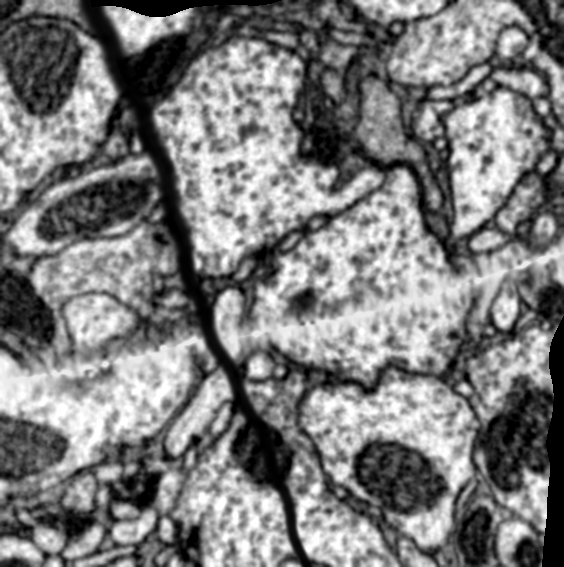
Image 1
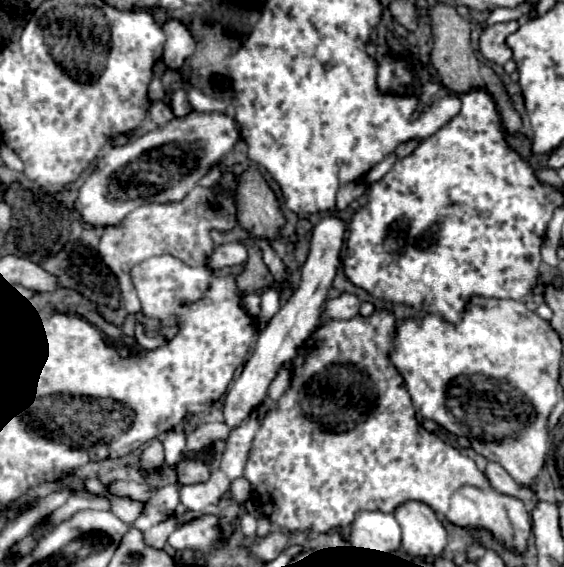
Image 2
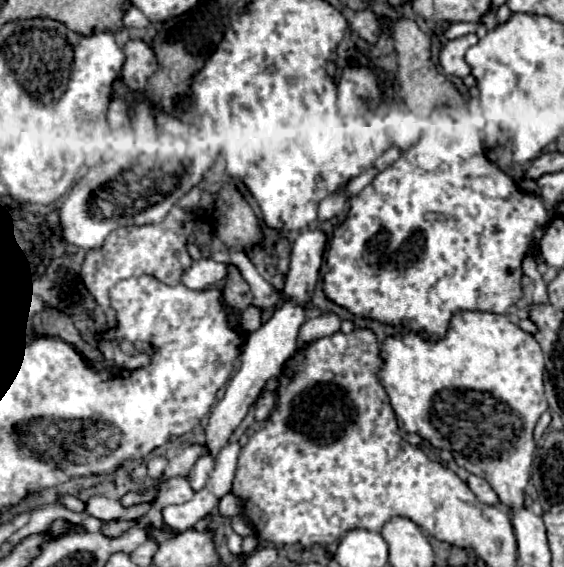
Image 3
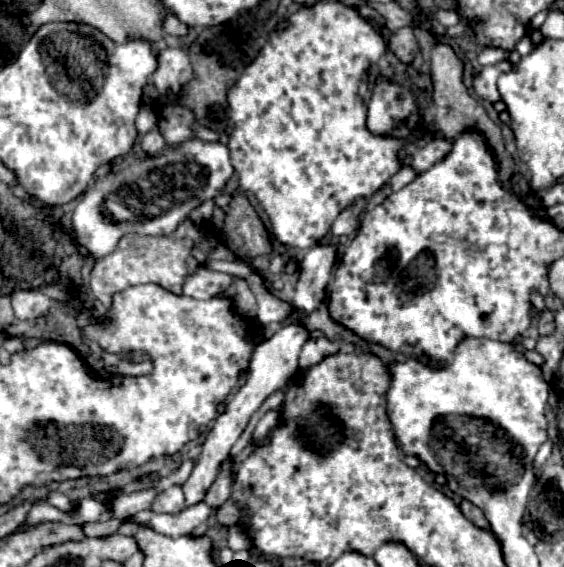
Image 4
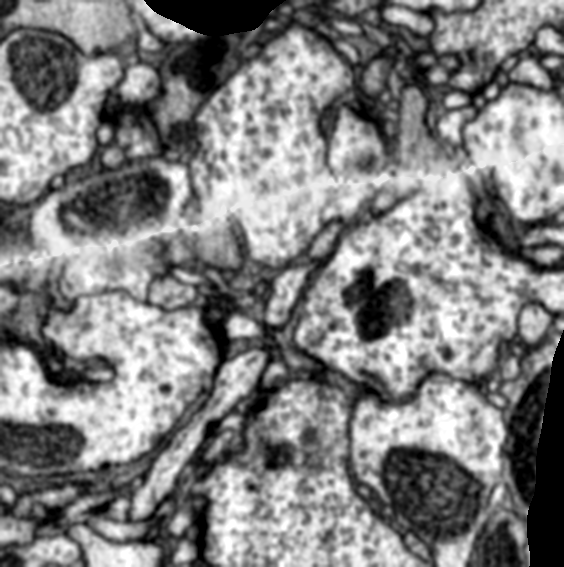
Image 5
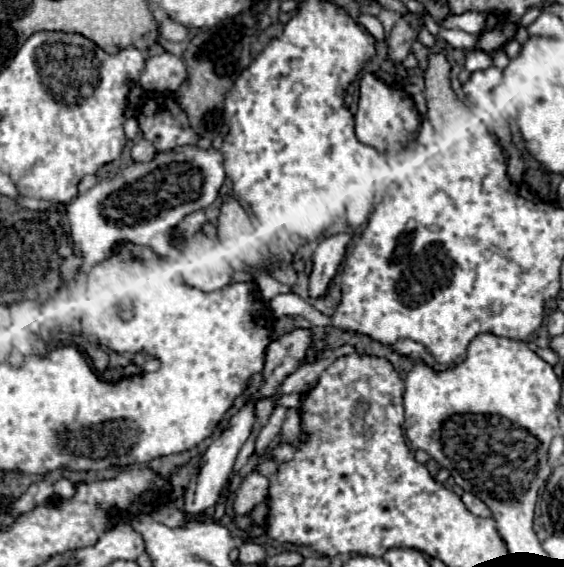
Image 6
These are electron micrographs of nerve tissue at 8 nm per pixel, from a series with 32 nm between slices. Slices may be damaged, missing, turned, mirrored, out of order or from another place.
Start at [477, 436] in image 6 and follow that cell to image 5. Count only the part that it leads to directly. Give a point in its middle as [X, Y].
[435, 460]

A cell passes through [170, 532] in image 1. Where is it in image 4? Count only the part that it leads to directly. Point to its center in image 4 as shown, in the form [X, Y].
[229, 514]

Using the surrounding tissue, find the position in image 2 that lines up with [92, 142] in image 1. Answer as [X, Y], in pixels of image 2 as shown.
[138, 109]

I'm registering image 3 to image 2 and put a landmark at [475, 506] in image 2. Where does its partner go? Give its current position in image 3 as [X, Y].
[460, 519]

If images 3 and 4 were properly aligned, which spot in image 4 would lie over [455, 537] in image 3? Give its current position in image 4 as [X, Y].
[447, 562]

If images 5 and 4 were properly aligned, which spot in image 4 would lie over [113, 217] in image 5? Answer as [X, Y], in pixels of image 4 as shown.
[157, 203]

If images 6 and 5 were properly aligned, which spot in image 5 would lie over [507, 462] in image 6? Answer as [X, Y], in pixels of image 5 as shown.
[449, 504]

